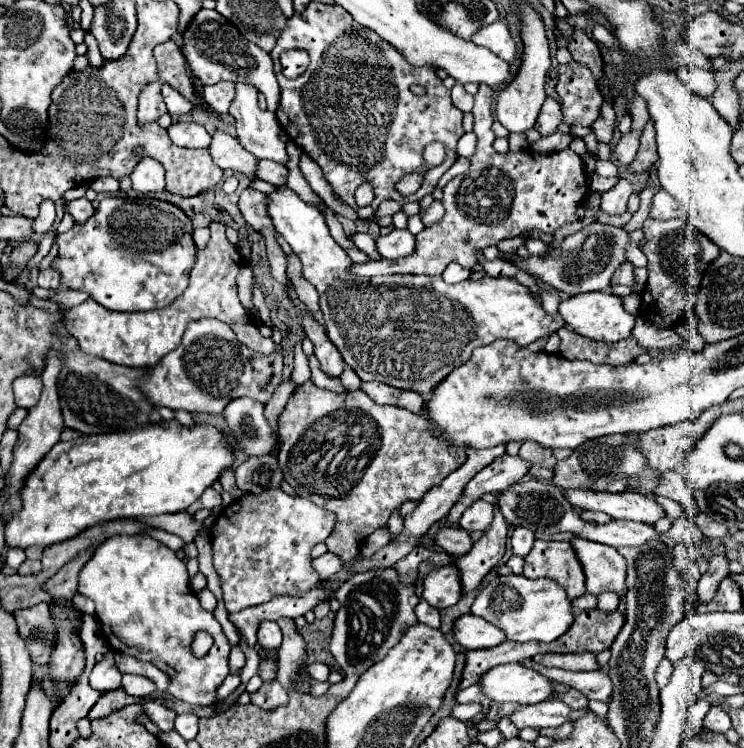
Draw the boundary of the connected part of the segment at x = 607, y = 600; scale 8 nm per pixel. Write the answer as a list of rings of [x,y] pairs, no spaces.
[[[600,595],[598,597],[598,609],[604,613],[612,613],[616,611],[616,607],[620,605],[620,601],[614,595]]]

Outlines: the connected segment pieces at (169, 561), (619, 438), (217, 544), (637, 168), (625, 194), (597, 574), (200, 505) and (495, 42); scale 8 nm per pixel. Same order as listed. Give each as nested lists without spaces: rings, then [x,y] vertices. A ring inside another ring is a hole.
[[[108,537],[80,571],[78,591],[96,603],[102,635],[112,651],[156,665],[170,679],[166,691],[180,701],[200,707],[210,707],[218,701],[216,689],[230,673],[228,655],[232,647],[214,615],[202,609],[188,585],[186,561],[172,549],[152,537]],[[198,631],[208,631],[214,639],[212,649],[200,659],[190,651]]]
[[[636,433],[628,435],[606,435],[600,439],[592,439],[588,443],[582,443],[574,449],[574,453],[558,461],[554,465],[554,477],[552,483],[562,489],[590,489],[590,491],[638,491],[650,495],[652,489],[658,485],[660,477],[654,471],[648,471],[644,467],[644,457],[636,449]]]
[[[268,489],[260,495],[244,495],[238,501],[230,503],[218,513],[218,519],[212,527],[212,551],[214,551],[214,569],[222,583],[224,605],[228,613],[242,611],[244,607],[260,605],[280,593],[300,593],[318,583],[318,573],[312,567],[310,551],[316,543],[322,543],[334,529],[336,515],[314,505],[310,499],[292,497],[282,489]]]
[[[650,119],[644,125],[642,137],[640,137],[640,149],[636,153],[636,159],[628,165],[630,173],[648,173],[654,163],[658,161],[658,151],[656,151],[656,133],[654,133],[654,121]]]
[[[620,179],[608,193],[602,193],[602,211],[606,215],[622,215],[626,211],[626,201],[632,195],[632,185]]]
[[[574,537],[570,543],[576,549],[580,563],[584,565],[588,593],[600,595],[604,591],[614,591],[622,599],[626,595],[624,557],[620,557],[614,547],[592,543],[582,537]]]
[[[208,487],[202,495],[200,495],[200,499],[196,501],[196,509],[204,509],[204,507],[208,507],[208,509],[214,509],[214,507],[220,507],[222,505],[222,497],[212,489],[212,487]]]
[[[494,21],[494,23],[486,25],[486,27],[480,27],[472,35],[470,41],[474,45],[480,45],[480,47],[490,49],[494,55],[498,55],[504,61],[516,59],[516,41],[510,35],[508,27],[504,23],[500,23],[500,21]]]

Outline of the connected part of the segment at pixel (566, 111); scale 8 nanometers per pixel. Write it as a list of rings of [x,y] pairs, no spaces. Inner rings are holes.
[[[570,61],[566,65],[558,65],[558,75],[556,91],[562,99],[564,123],[592,125],[600,113],[602,95],[588,67]]]

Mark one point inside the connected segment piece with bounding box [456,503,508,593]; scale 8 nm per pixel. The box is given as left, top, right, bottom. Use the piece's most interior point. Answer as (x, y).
(488, 550)

